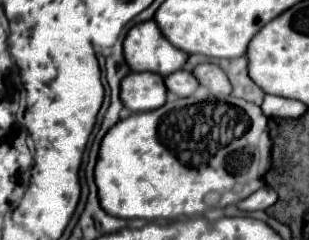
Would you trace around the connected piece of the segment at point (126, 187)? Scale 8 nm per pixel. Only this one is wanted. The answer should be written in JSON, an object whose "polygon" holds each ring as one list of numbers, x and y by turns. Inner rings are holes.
{"polygon":[[212,95,170,99,154,111,134,113,120,119,100,141,94,165,94,183,98,187,102,209,108,209,108,213,122,219,174,219,180,215,202,215,208,209,242,201,256,189,264,187,264,173,270,167,272,147,266,123,268,119,258,105,236,97,216,99]]}

